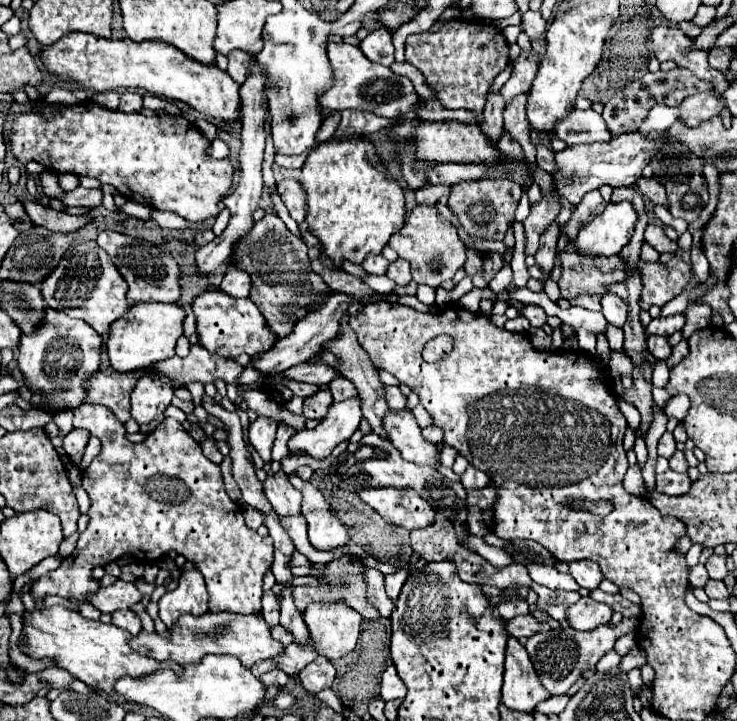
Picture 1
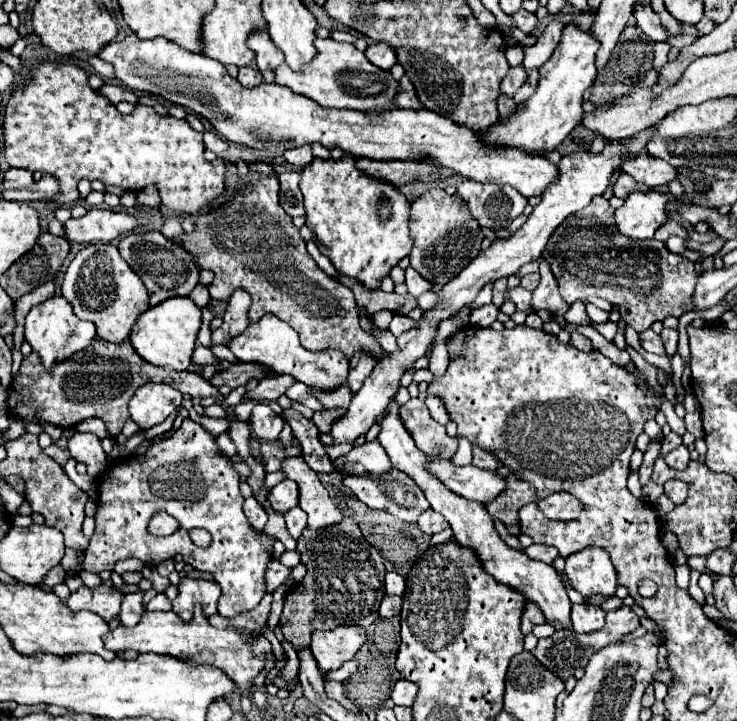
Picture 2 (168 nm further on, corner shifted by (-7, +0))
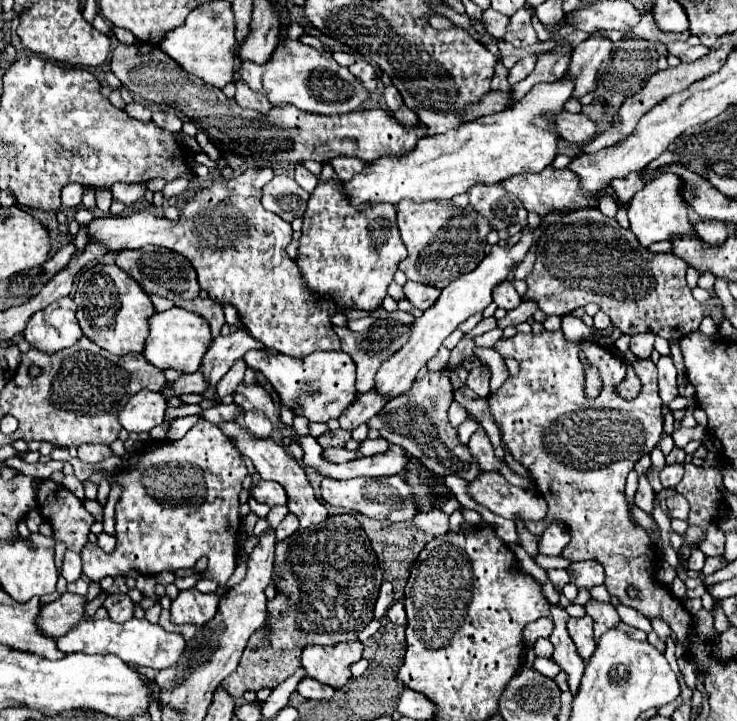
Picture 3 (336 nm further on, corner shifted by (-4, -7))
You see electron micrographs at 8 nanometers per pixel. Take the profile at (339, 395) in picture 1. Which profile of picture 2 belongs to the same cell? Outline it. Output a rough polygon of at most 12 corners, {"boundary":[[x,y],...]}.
{"boundary":[[357,353],[349,367],[347,385],[357,393],[377,363]]}

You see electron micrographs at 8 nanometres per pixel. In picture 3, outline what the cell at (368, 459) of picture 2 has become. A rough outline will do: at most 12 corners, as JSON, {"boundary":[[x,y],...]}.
{"boundary":[[326,448],[324,456],[338,464],[356,460],[348,448]]}

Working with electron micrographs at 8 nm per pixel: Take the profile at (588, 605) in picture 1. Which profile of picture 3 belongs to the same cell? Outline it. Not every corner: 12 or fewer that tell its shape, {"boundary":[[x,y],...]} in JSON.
{"boundary":[[590,616],[570,618],[568,632],[578,654],[588,660],[594,652]]}

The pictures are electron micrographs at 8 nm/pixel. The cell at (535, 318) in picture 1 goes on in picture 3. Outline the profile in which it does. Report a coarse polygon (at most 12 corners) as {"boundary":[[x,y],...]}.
{"boundary":[[512,282],[494,288],[498,308],[514,310],[522,296]]}

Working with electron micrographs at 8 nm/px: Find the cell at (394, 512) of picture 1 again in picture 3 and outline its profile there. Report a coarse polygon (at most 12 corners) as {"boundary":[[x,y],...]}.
{"boundary":[[400,476],[324,478],[324,502],[380,522],[418,514]]}

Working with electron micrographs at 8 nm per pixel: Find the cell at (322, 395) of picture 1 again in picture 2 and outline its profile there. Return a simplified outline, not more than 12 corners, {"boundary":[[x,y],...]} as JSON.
{"boundary":[[325,409],[313,415],[319,433],[329,433],[345,409]]}

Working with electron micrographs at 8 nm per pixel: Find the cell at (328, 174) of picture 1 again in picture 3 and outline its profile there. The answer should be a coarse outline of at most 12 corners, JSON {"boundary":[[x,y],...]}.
{"boundary":[[318,182],[296,258],[314,292],[376,310],[404,258],[396,208]]}

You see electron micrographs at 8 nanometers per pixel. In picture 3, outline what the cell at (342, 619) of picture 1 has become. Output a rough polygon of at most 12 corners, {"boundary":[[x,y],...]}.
{"boundary":[[362,642],[308,646],[302,666],[310,678],[342,688]]}

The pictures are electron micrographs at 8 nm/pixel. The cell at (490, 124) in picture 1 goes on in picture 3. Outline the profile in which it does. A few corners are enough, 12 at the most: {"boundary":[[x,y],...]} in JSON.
{"boundary":[[526,56],[508,72],[508,84],[514,86],[534,70],[536,56]]}

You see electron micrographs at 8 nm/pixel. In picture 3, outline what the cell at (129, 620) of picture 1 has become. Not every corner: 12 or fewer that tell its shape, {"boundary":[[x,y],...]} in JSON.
{"boundary":[[110,594],[104,608],[110,620],[128,622],[136,604],[128,594]]}

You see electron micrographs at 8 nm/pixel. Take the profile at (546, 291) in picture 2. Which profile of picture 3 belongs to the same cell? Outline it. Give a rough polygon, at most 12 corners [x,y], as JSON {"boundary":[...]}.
{"boundary":[[524,300],[510,310],[498,328],[518,326],[538,310],[536,300]]}

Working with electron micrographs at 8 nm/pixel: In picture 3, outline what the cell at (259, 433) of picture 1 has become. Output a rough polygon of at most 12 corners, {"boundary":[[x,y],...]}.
{"boundary":[[244,412],[246,430],[256,438],[270,438],[274,426],[262,412]]}

